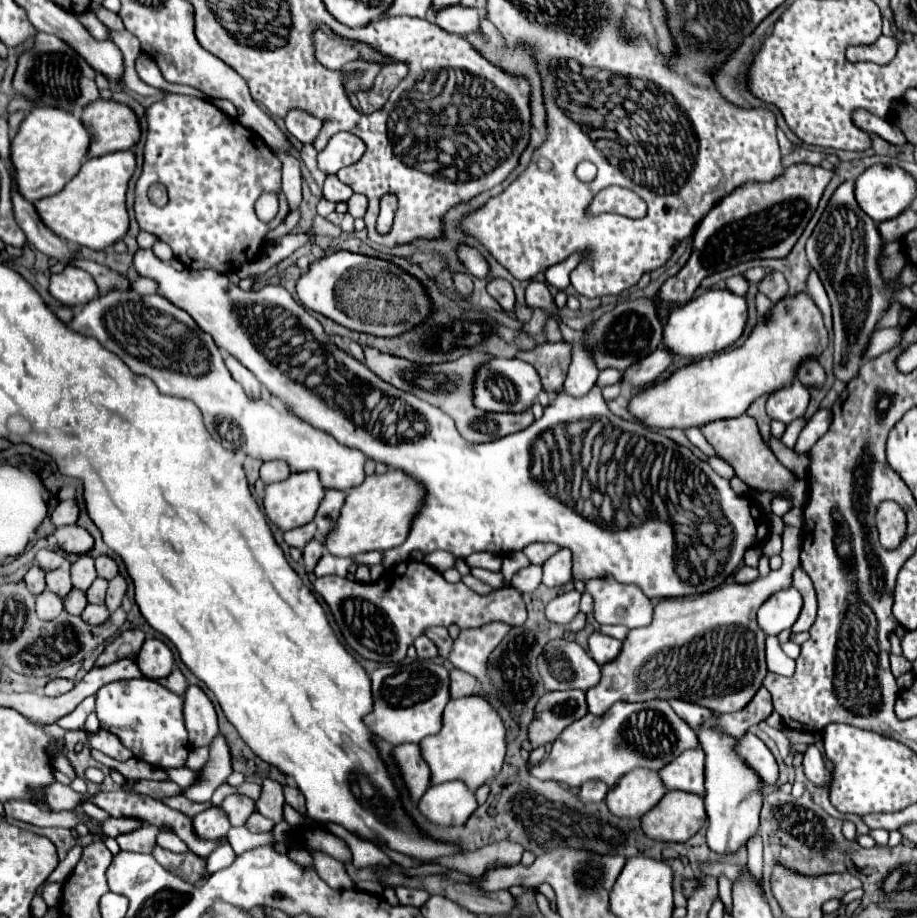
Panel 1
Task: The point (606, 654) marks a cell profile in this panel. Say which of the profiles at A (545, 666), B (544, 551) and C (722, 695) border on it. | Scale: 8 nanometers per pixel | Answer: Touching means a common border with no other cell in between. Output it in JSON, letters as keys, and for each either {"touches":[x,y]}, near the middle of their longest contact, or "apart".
{"A":{"touches":[593,658]},"B":"apart","C":{"touches":[616,655]}}

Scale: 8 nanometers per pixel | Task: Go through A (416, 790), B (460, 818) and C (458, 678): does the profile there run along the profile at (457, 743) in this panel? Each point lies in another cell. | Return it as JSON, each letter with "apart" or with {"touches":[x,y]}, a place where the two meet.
{"A":{"touches":[425,763]},"B":{"touches":[453,780]},"C":{"touches":[464,696]}}

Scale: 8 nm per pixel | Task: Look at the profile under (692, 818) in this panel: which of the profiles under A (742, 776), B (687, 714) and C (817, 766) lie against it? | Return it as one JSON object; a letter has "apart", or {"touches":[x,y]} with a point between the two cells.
{"A":{"touches":[704,810]},"B":"apart","C":"apart"}

